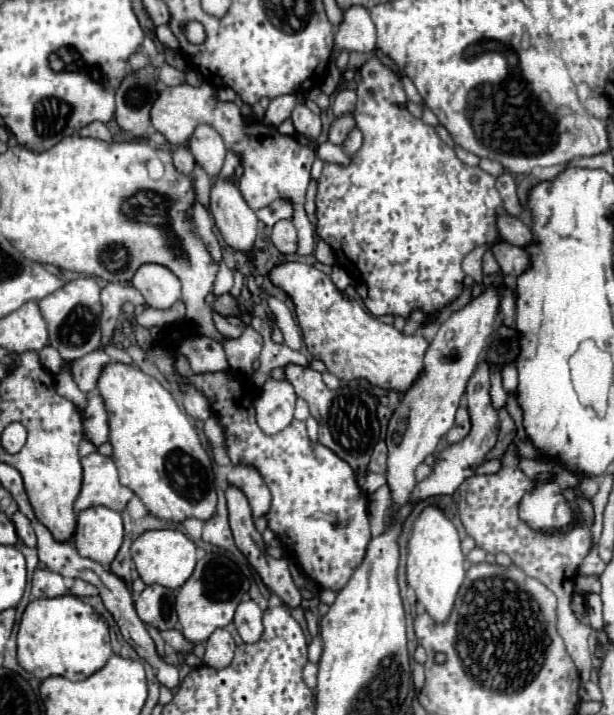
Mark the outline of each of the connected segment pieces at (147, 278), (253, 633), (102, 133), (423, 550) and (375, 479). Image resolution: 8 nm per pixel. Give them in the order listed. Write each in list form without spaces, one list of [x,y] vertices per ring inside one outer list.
[[[141,266],[131,284],[143,294],[151,308],[169,310],[181,300],[181,284],[175,274],[163,266]]]
[[[243,600],[237,606],[233,624],[235,624],[239,636],[243,638],[243,642],[253,644],[253,642],[257,642],[261,638],[261,634],[263,634],[261,616],[263,616],[263,612],[261,612],[261,608],[253,600]]]
[[[91,122],[87,124],[85,128],[79,130],[81,136],[89,136],[89,138],[97,138],[97,140],[105,140],[105,142],[111,142],[111,132],[107,130],[107,126],[103,122]]]
[[[427,506],[413,524],[413,534],[407,546],[407,584],[415,590],[417,602],[423,610],[439,624],[447,622],[451,616],[455,596],[463,584],[467,572],[467,560],[459,546],[459,536],[455,526],[445,518],[445,514],[433,506]]]
[[[367,472],[367,480],[363,484],[363,492],[365,494],[373,494],[377,488],[381,488],[385,484],[385,478],[381,474],[373,474],[373,472]]]

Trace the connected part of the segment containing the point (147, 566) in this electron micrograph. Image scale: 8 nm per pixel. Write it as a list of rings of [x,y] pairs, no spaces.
[[[149,530],[141,534],[131,544],[131,556],[145,584],[161,584],[171,590],[183,586],[183,582],[187,582],[187,578],[193,574],[193,568],[197,564],[195,544],[179,530]]]

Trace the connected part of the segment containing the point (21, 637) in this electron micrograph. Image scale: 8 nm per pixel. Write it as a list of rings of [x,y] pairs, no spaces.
[[[73,594],[29,602],[17,632],[17,660],[39,680],[51,676],[89,678],[111,658],[111,640],[105,620]]]

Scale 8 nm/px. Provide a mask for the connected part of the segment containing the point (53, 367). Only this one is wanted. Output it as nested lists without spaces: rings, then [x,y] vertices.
[[[45,346],[41,352],[39,352],[39,358],[41,358],[41,364],[51,370],[51,374],[57,374],[61,370],[61,358],[59,358],[59,352],[51,346]]]

